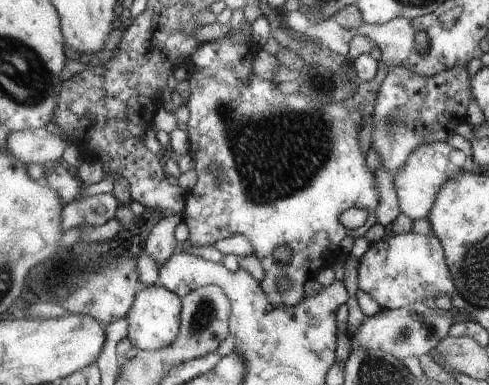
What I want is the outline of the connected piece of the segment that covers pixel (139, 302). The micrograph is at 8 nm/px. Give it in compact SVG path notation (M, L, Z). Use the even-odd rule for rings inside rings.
M160 284L146 286L135 296L134 304L126 314L129 322L127 338L138 350L167 348L179 335L179 328L182 326L181 312L182 299L178 294Z

